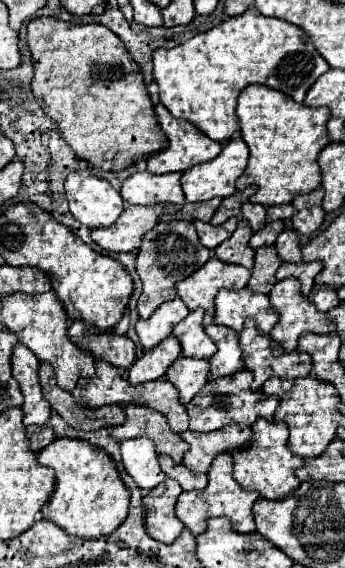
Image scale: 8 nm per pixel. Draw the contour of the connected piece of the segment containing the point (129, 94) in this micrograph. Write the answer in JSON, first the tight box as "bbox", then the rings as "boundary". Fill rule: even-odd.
{"bbox":[26,18,166,172],"boundary":[[[34,18],[26,26],[26,44],[30,48],[34,78],[32,92],[42,98],[42,110],[58,126],[58,134],[86,160],[90,168],[100,172],[122,172],[140,160],[150,158],[166,146],[166,136],[154,114],[154,106],[148,98],[142,72],[136,62],[130,60],[122,40],[102,24],[70,24],[56,18]]]}

